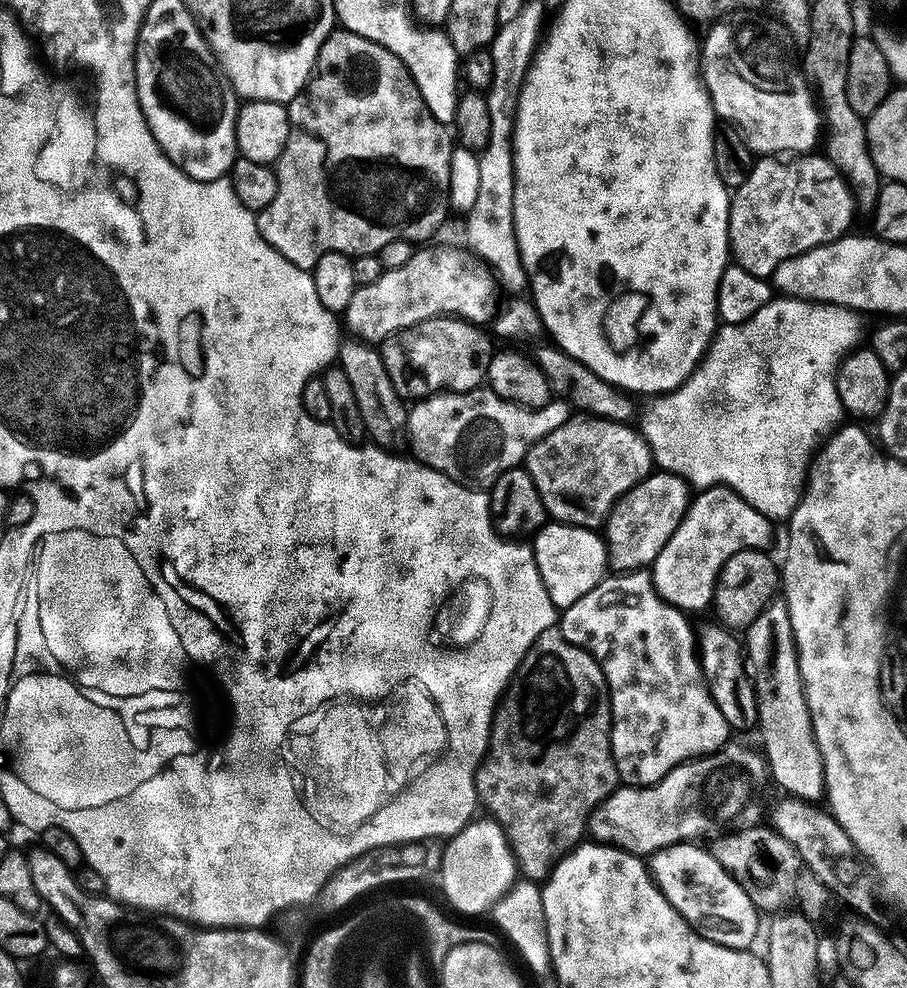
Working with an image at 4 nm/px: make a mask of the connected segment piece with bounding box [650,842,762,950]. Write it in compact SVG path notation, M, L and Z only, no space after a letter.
M685 842L683 844L672 844L669 848L660 848L652 853L650 857L650 873L652 880L659 888L660 892L682 914L682 918L694 929L699 936L705 936L710 942L721 944L727 948L738 948L748 950L753 947L756 940L756 931L761 931L762 920L758 915L758 909L752 902L752 897L734 882L734 878L717 862L707 847L699 848L699 843Z

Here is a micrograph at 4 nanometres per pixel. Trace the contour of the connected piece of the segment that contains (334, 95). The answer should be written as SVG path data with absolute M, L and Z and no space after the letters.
M334 30L322 42L318 50L316 64L312 75L308 77L304 91L299 92L292 100L287 101L290 134L286 138L286 146L275 162L276 177L278 178L278 194L274 194L274 202L268 208L263 208L256 217L256 225L262 238L282 258L294 262L294 266L311 269L327 252L341 252L347 256L371 256L379 254L386 242L407 240L409 242L428 242L432 235L444 224L444 219L450 213L448 203L448 187L450 186L450 166L452 165L452 149L454 136L447 132L441 121L434 119L408 67L402 63L390 50L372 40L362 38L347 30Z

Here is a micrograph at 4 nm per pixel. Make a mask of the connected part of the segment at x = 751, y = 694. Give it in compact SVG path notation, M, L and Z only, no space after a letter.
M719 623L704 624L696 636L700 647L698 663L704 674L708 689L712 691L714 702L722 710L729 729L748 728L757 723L756 693L746 675L746 656L742 644L735 640L733 633Z

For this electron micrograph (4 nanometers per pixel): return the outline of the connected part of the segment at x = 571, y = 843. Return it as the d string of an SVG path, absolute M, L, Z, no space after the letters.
M581 648L577 652L562 652L568 676L574 684L572 698L566 708L558 710L558 718L546 718L546 724L534 726L532 732L520 732L518 718L492 720L488 750L476 770L476 799L488 807L487 815L504 831L519 875L533 882L543 882L552 875L556 864L567 856L585 835L588 816L605 796L615 792L621 783L620 772L612 757L612 698L600 663Z

